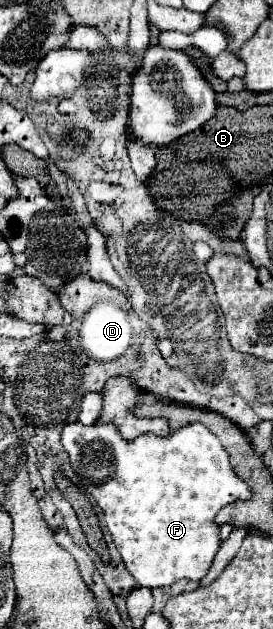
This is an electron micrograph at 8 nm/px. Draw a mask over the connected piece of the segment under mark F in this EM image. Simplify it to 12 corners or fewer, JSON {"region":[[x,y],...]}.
{"region":[[192,423],[64,427],[140,587],[206,577],[216,513],[250,499]]}

